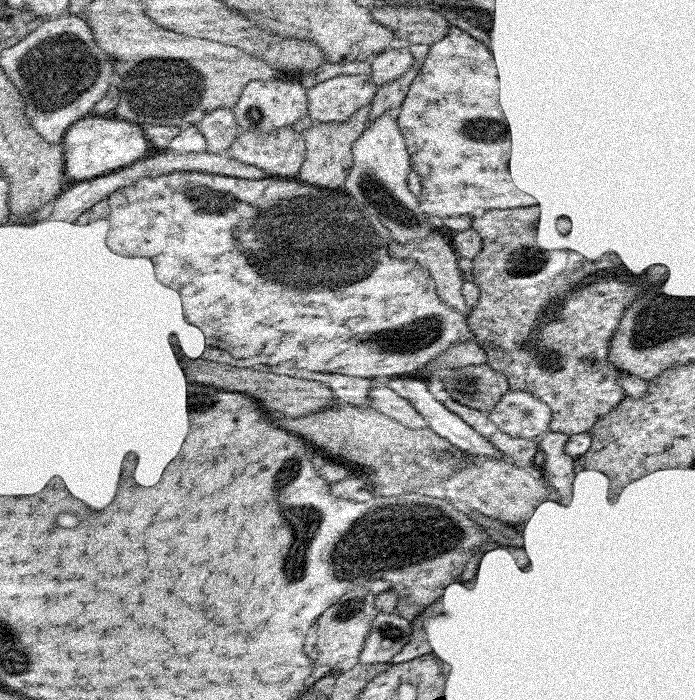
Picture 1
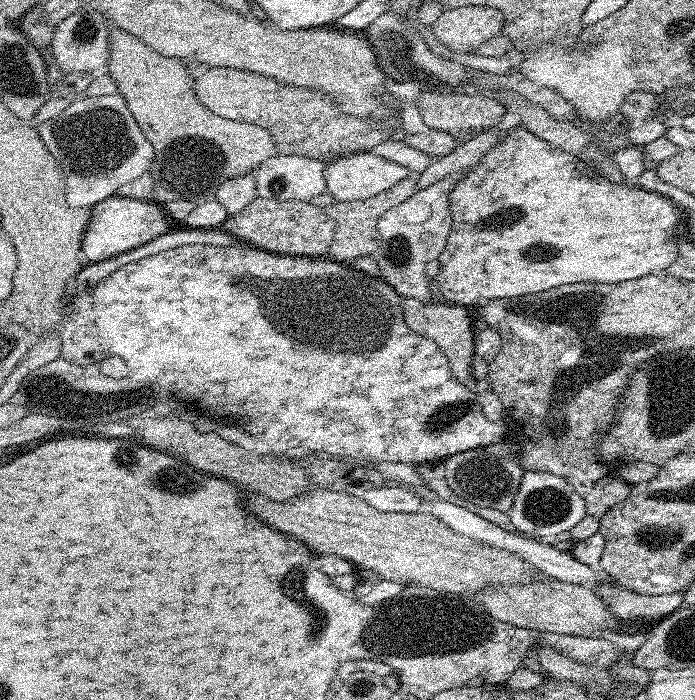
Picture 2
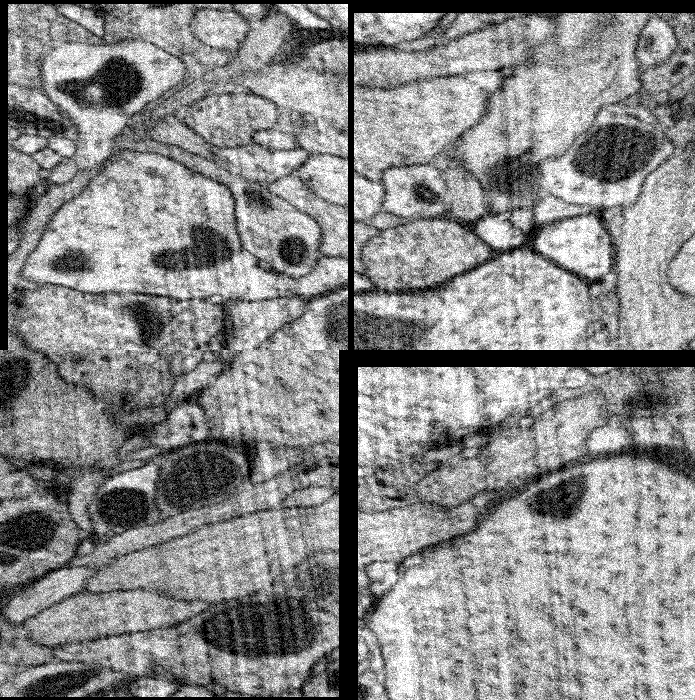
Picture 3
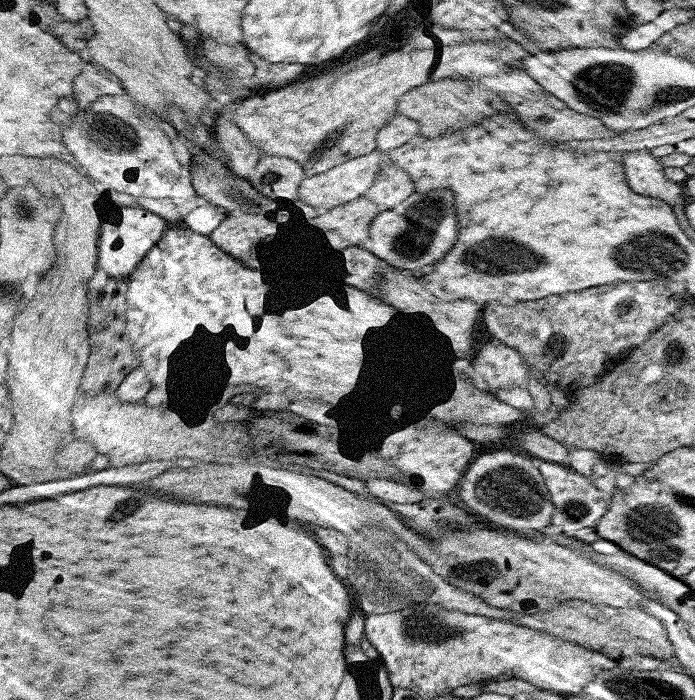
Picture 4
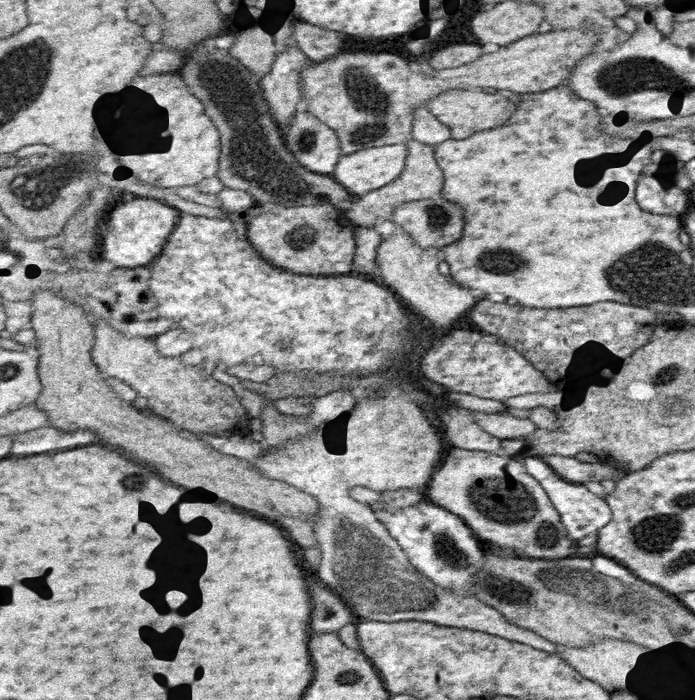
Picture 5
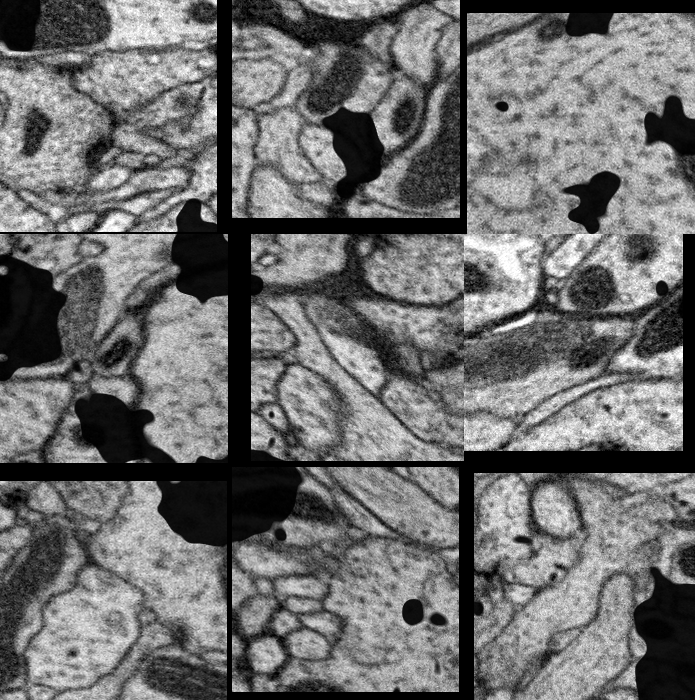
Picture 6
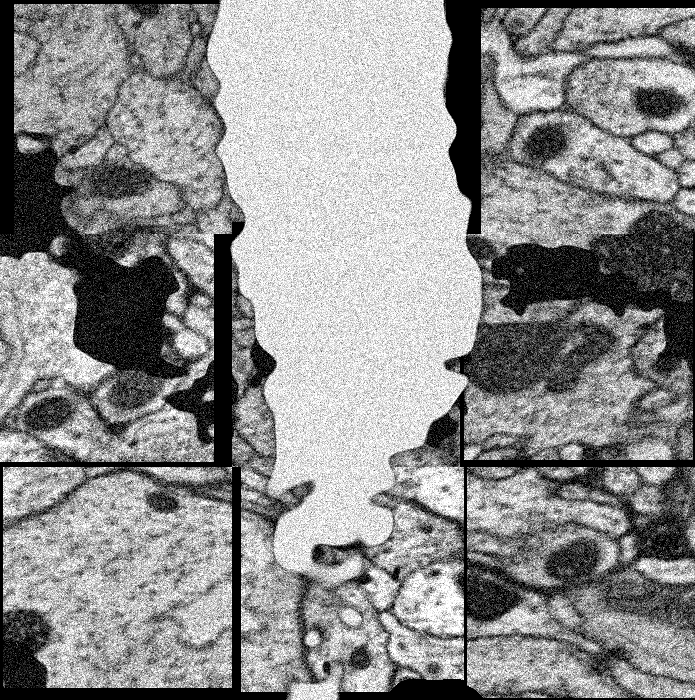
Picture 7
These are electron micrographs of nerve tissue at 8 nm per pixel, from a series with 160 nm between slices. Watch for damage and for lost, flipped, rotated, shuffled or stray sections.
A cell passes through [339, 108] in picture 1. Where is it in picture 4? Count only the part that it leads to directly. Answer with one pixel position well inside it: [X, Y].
[346, 182]

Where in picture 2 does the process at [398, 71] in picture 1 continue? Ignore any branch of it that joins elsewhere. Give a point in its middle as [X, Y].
[437, 144]

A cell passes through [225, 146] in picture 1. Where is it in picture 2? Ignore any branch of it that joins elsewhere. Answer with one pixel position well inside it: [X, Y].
[238, 195]

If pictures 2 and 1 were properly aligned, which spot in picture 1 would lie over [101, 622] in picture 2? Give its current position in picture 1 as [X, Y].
[98, 558]

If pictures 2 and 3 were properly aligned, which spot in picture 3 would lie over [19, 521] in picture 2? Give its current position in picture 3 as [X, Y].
[682, 547]

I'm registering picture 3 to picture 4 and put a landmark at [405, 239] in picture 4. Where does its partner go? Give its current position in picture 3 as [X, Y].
[285, 236]

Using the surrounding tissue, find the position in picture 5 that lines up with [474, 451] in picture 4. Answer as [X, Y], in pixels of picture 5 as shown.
[448, 448]

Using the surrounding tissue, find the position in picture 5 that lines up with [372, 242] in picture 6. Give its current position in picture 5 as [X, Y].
[351, 231]

